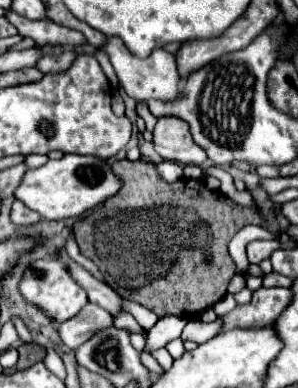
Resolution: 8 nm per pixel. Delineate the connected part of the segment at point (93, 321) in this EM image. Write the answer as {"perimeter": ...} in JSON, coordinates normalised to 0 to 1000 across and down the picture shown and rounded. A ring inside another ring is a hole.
{"perimeter":[[[295,781],[255,817],[215,827],[215,838],[195,843],[195,858],[221,894],[262,899],[282,879],[295,879],[295,869],[309,869],[309,858],[322,858],[322,848],[356,848],[362,838],[376,838],[376,812],[342,791]]]}

